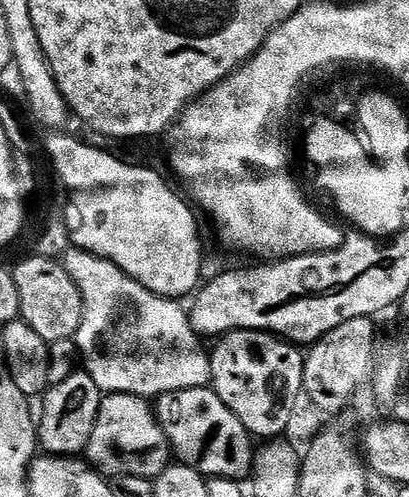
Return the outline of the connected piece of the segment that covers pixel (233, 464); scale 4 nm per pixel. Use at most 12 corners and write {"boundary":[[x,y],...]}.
{"boundary":[[212,386],[155,399],[178,464],[244,480],[255,443]]}

